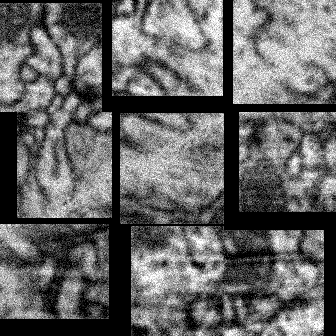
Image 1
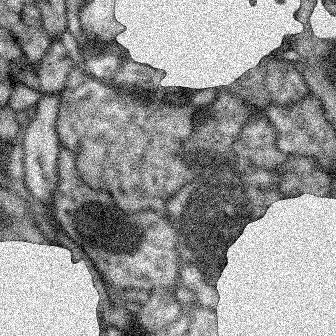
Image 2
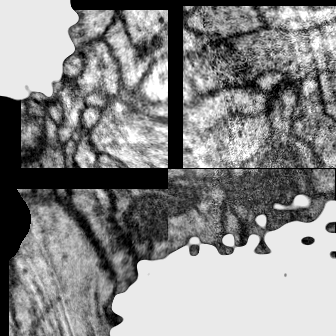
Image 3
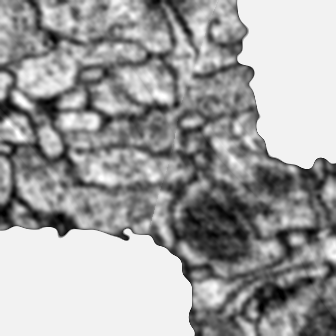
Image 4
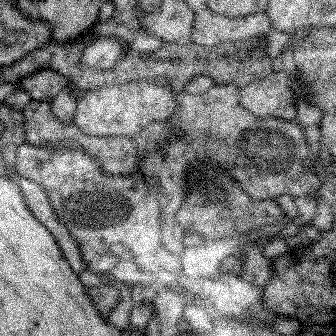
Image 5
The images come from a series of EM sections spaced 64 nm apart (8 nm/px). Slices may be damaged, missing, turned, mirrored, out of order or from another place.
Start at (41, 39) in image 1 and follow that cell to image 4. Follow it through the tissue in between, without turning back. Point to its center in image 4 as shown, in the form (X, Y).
(16, 130)

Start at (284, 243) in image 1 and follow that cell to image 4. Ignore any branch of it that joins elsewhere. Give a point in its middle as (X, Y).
(215, 235)

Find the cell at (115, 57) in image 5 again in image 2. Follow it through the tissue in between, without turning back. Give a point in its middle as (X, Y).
(102, 67)

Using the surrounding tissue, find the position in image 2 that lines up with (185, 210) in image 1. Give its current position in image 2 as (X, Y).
(152, 207)

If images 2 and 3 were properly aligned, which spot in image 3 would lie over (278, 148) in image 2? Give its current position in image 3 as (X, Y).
(323, 114)

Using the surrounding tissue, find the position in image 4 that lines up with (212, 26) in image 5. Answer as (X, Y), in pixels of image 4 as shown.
(208, 56)

